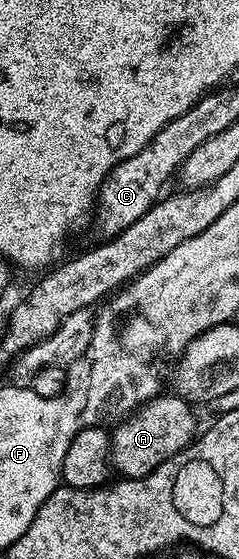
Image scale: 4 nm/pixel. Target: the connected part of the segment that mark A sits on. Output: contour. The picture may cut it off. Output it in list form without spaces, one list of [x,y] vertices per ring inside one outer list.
[[[163,392],[143,403],[116,430],[110,431],[110,463],[124,478],[144,478],[158,466],[165,464],[177,452],[187,449],[197,437],[195,414],[192,403],[180,398],[174,392]]]

